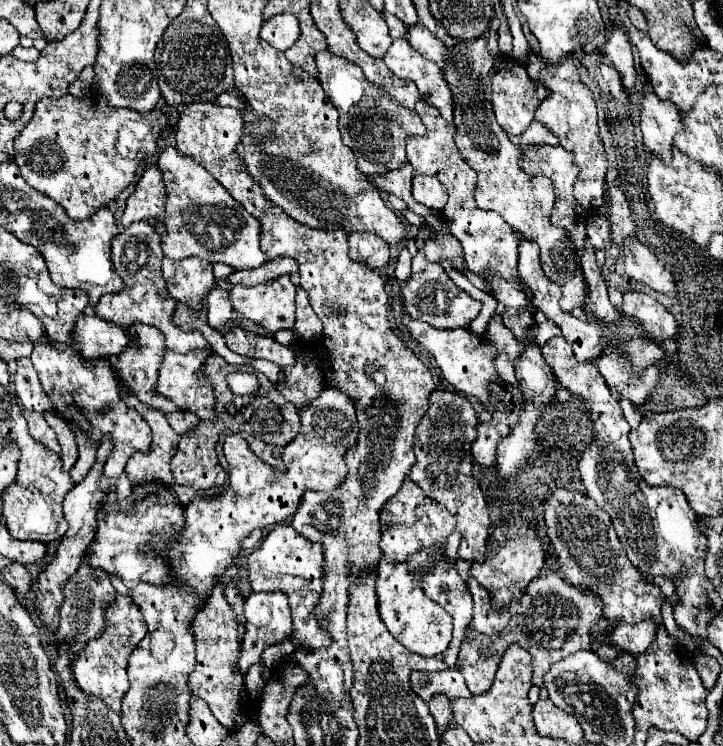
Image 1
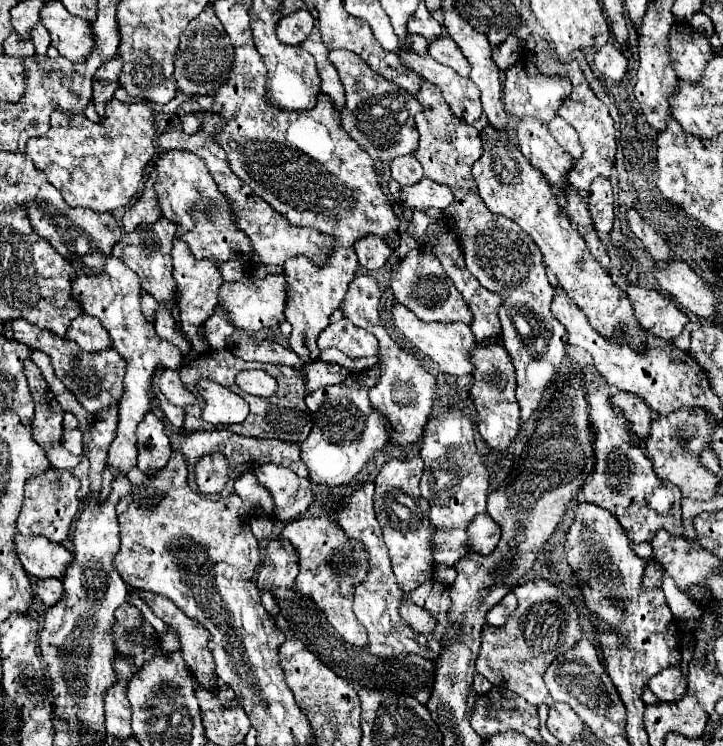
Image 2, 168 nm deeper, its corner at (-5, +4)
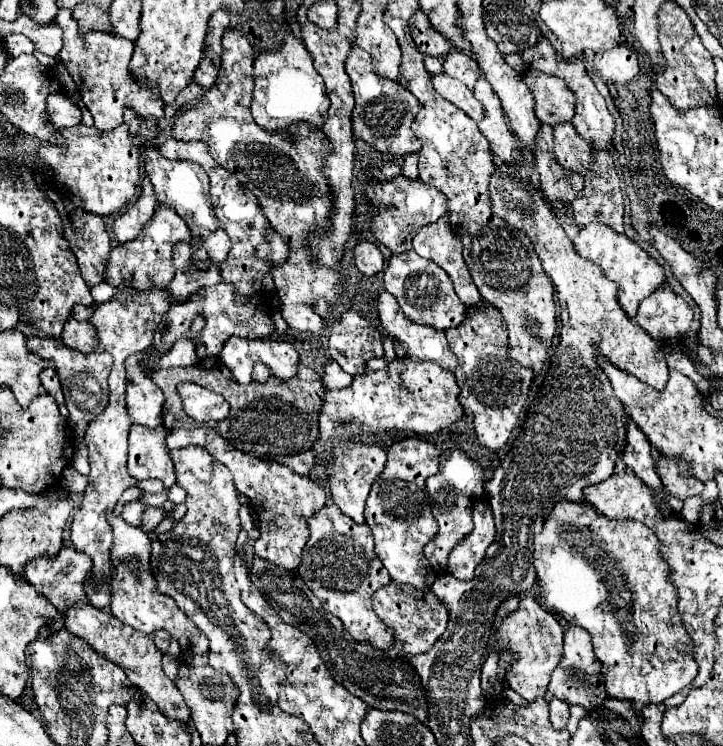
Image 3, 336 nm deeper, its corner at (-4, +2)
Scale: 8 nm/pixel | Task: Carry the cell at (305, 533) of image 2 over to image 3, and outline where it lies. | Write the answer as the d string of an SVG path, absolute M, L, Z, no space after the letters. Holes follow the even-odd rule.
M329 504L309 518L309 530L311 536L297 568L299 576L321 600L323 608L343 622L355 642L367 642L379 650L391 648L395 636L391 636L391 628L387 628L371 608L371 596L375 590L387 586L391 578L375 554L369 524L355 524L349 516L339 512L339 506Z

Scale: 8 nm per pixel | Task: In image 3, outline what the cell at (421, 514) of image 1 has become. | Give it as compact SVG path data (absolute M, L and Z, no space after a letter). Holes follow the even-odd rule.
M405 438L395 442L389 448L389 456L387 456L387 464L385 470L381 472L379 480L375 480L371 494L367 498L365 504L365 520L373 530L375 536L375 552L379 556L379 560L383 562L383 566L387 568L389 576L399 582L399 584L417 584L421 580L421 576L425 576L425 568L419 562L427 562L423 556L423 546L435 538L437 534L437 524L435 518L431 514L431 506L429 506L429 492L425 486L425 480L433 474L439 472L439 458L441 458L441 450L435 448L433 444L419 440L419 438Z

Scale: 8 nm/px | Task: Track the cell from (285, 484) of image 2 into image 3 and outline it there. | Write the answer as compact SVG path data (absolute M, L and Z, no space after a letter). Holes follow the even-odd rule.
M201 426L195 430L171 430L167 432L167 446L173 448L185 448L185 446L203 446L215 460L225 464L231 474L235 488L251 498L251 510L257 514L259 522L259 540L255 542L255 556L265 558L277 566L283 566L287 570L297 570L301 564L301 552L307 542L307 520L325 506L327 494L325 490L309 476L301 476L287 466L267 460L267 458L257 458L253 454L237 452L231 448L227 440L223 440L215 428L211 426Z

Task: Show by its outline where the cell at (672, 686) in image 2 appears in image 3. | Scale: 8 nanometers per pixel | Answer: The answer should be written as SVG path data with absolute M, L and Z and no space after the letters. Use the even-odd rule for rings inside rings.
M561 500L553 506L553 510L549 512L545 524L543 524L543 532L537 534L533 538L533 544L535 544L535 552L533 552L533 566L535 566L535 574L537 574L537 582L541 586L541 600L543 600L543 606L557 614L559 618L567 620L569 624L575 624L575 626L581 626L585 628L589 634L591 634L591 642L593 642L593 650L597 654L597 658L603 662L603 680L605 680L605 688L607 688L607 694L609 698L615 698L615 700L627 700L631 702L631 708L637 712L637 716L641 718L641 710L643 706L649 706L649 704L659 704L659 702L665 702L667 698L671 698L673 694L677 694L683 686L689 686L693 682L693 678L697 676L697 662L693 660L693 650L691 650L691 644L689 644L689 636L681 624L681 616L677 612L677 590L673 586L673 582L669 580L669 566L667 562L659 556L659 540L657 536L641 522L637 520L613 520L613 518L607 518L603 514L599 514L595 508L591 508L589 504L585 502L569 502L569 500Z

